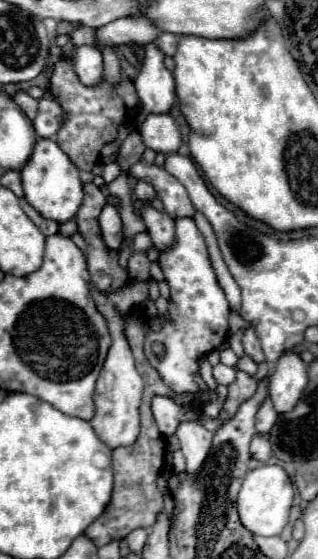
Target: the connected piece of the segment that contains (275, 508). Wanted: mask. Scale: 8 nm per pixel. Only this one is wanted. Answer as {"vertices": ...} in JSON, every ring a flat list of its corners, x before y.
{"vertices":[[261,465,253,471,249,471,243,479,243,487,237,497,237,511,241,517,241,523,245,529,249,529,253,535,273,537,281,535,283,527,289,523,289,509,293,505,293,485,283,467,279,465]]}

